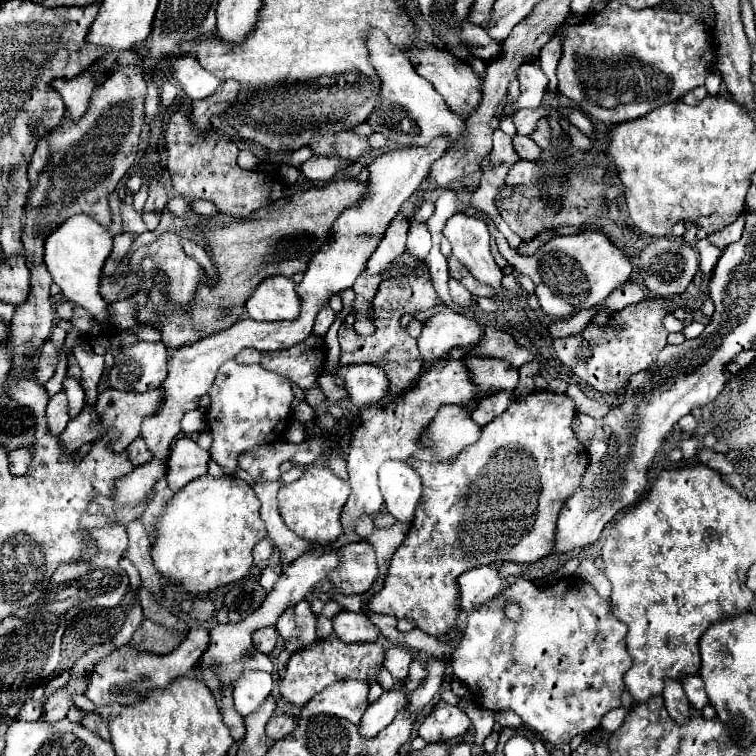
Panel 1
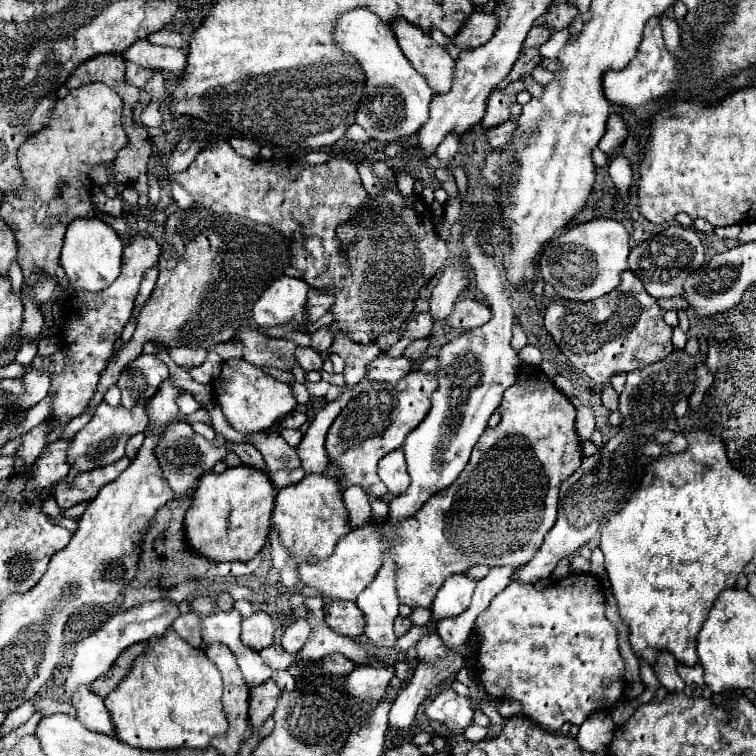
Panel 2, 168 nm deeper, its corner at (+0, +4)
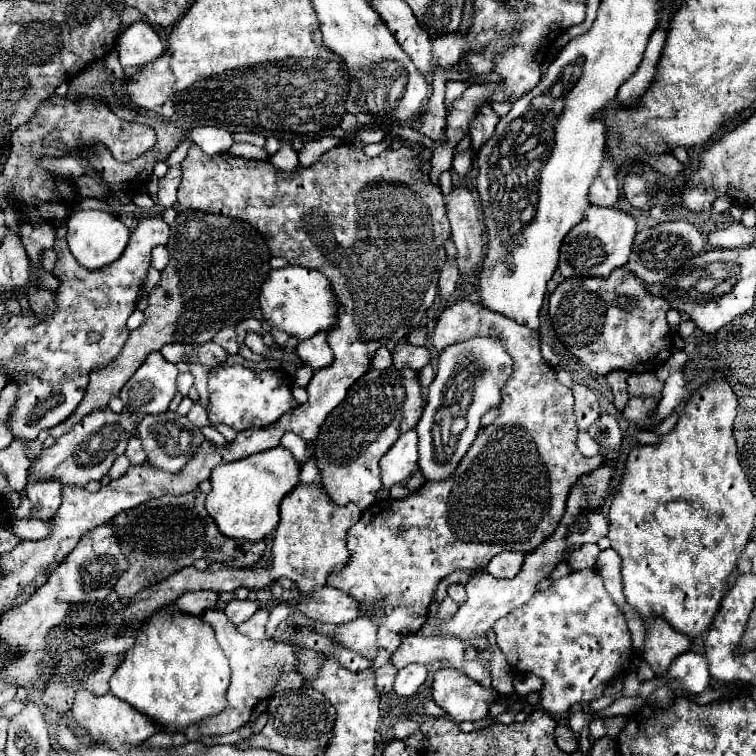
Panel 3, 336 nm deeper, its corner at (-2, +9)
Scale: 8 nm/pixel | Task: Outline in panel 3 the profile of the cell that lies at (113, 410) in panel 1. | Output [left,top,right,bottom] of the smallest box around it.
[27,408,137,488]

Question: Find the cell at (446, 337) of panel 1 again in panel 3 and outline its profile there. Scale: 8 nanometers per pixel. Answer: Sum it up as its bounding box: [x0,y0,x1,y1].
[445,184,483,276]

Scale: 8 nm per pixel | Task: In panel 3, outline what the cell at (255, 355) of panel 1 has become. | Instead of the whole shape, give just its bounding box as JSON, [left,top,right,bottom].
[213,326,239,354]

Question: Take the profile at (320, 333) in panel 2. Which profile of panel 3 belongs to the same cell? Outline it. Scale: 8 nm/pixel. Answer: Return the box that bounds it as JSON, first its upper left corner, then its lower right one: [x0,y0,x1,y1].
[297,332,333,370]

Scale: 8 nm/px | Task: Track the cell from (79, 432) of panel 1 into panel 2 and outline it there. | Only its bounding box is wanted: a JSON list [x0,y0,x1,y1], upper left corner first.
[35,437,73,493]

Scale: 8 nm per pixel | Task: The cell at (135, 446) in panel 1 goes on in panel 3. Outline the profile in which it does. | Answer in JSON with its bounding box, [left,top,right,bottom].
[125,436,145,466]

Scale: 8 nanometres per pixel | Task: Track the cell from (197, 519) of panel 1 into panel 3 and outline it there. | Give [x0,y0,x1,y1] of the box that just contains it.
[207,446,301,540]

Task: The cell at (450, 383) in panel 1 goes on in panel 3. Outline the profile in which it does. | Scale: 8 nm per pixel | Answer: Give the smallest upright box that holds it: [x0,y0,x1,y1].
[313,368,425,510]

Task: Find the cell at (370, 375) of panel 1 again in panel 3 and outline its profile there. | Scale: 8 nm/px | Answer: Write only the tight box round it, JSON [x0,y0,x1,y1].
[393,344,431,370]

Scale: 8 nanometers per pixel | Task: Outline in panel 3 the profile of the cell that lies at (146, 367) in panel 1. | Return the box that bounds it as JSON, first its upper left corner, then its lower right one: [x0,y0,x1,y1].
[119,352,179,416]

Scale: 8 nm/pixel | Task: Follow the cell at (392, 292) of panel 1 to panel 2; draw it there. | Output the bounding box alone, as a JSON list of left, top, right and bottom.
[403,339,429,361]

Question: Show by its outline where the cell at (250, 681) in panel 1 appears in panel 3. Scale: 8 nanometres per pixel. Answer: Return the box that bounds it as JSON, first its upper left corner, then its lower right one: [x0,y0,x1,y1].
[225,600,261,624]

